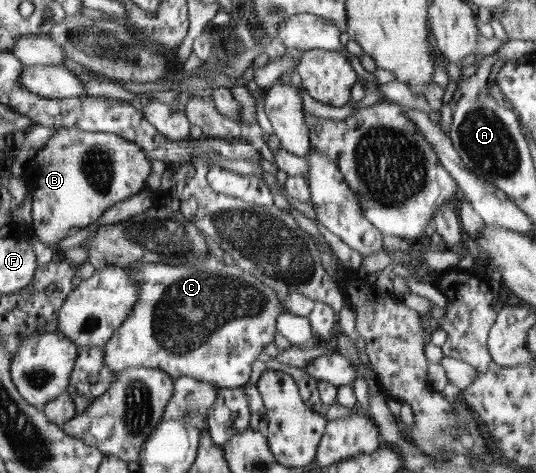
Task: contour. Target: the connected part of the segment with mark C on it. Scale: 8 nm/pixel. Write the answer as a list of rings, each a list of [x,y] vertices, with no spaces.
[[[207,254],[187,265],[131,262],[129,274],[139,284],[137,303],[104,345],[105,366],[111,370],[141,365],[163,369],[175,379],[189,376],[201,382],[211,382],[218,388],[237,388],[249,380],[251,364],[264,346],[275,342],[277,320],[283,314],[281,295],[236,264],[227,265]]]

